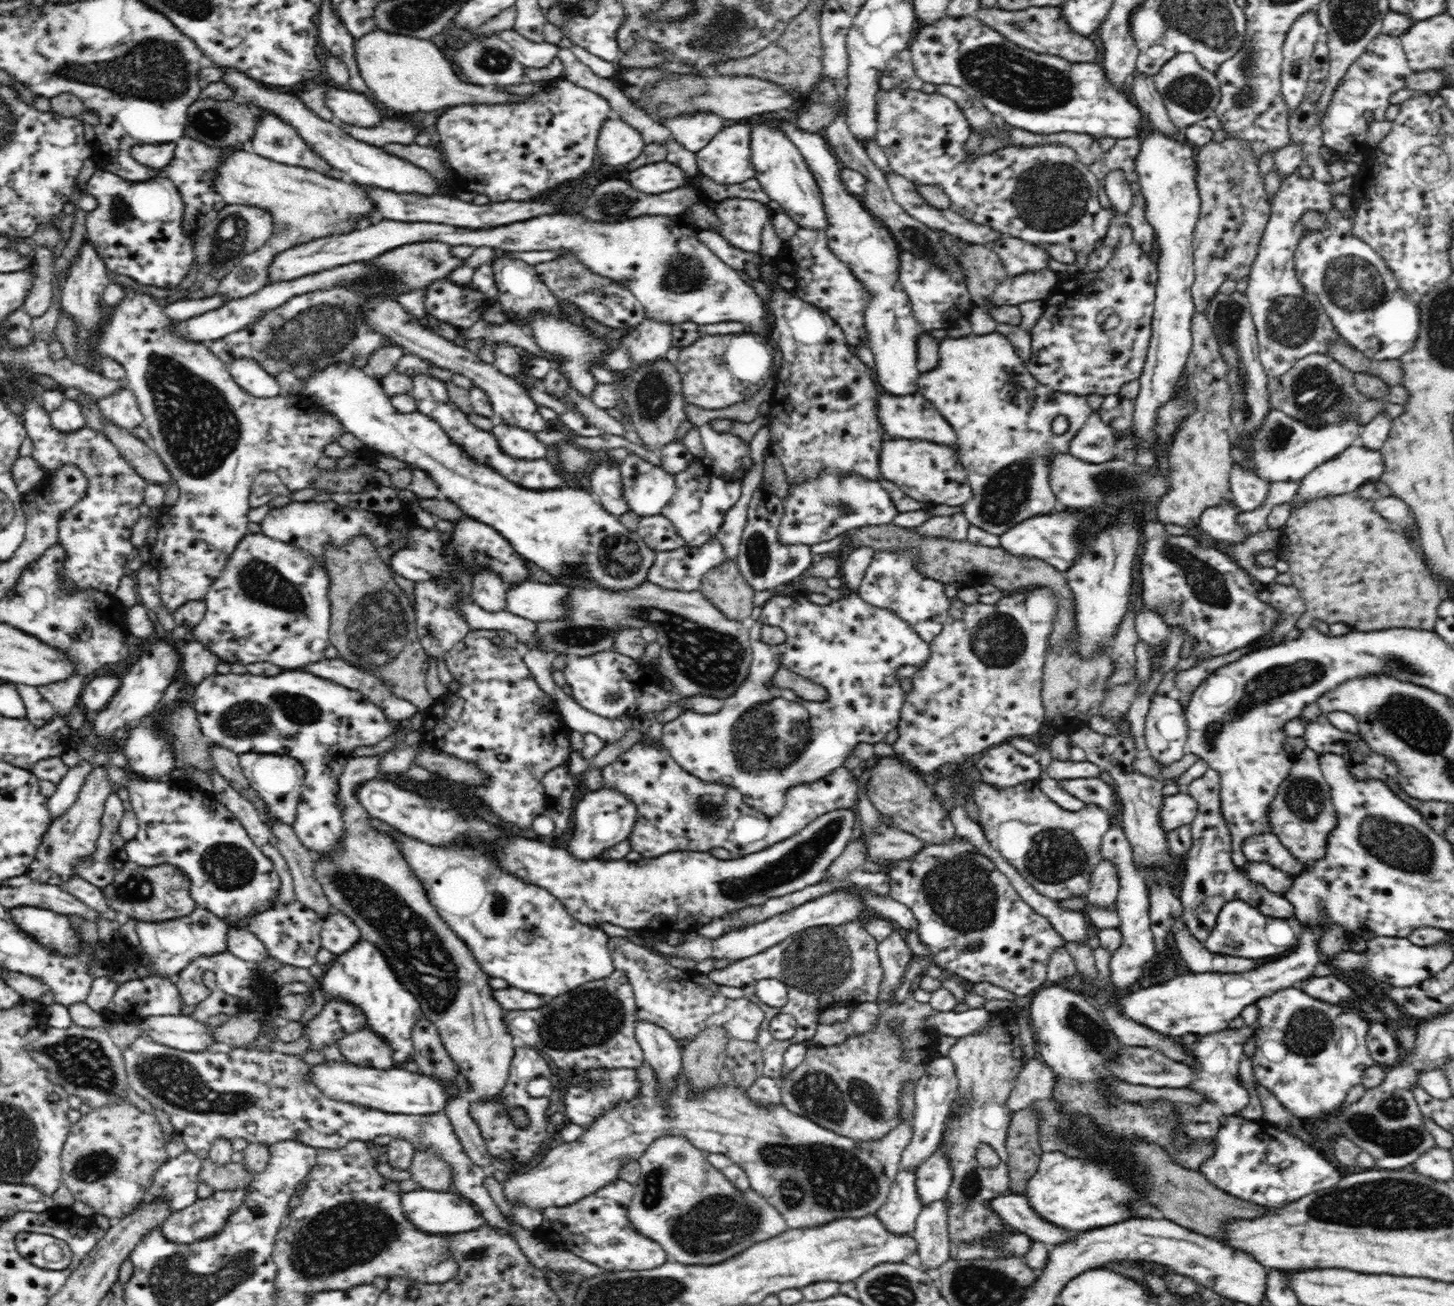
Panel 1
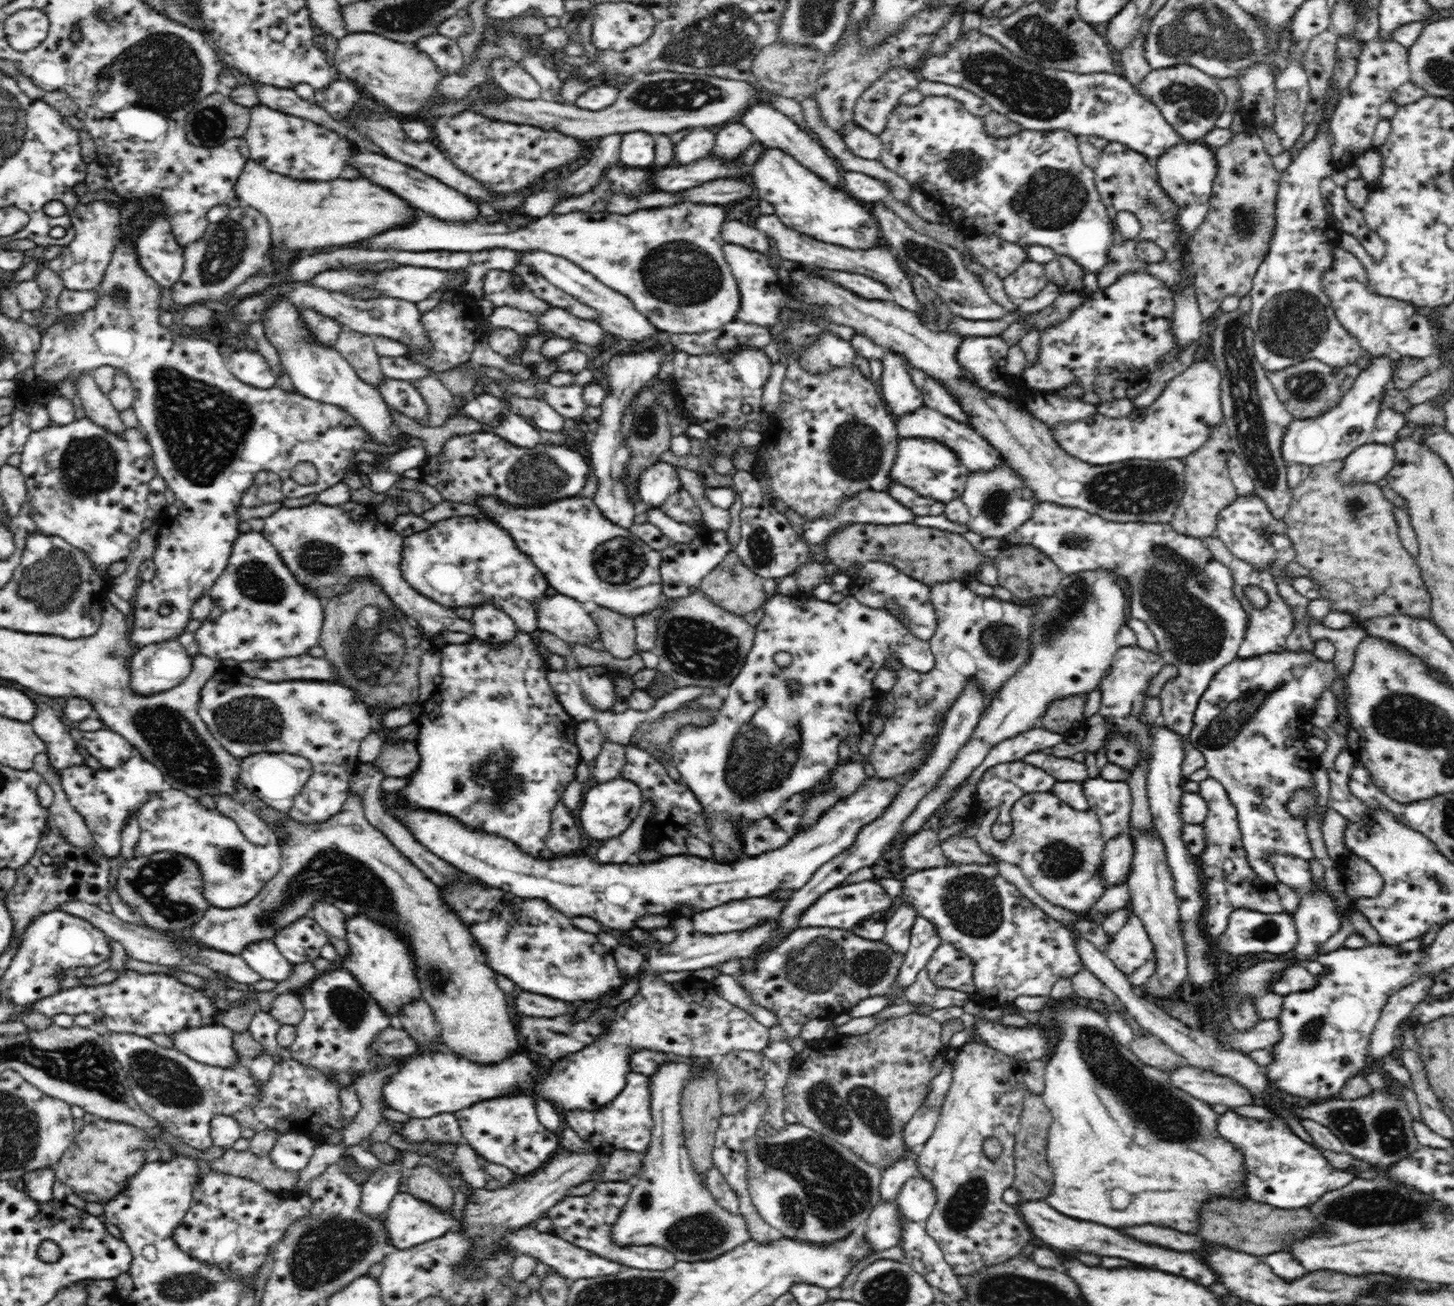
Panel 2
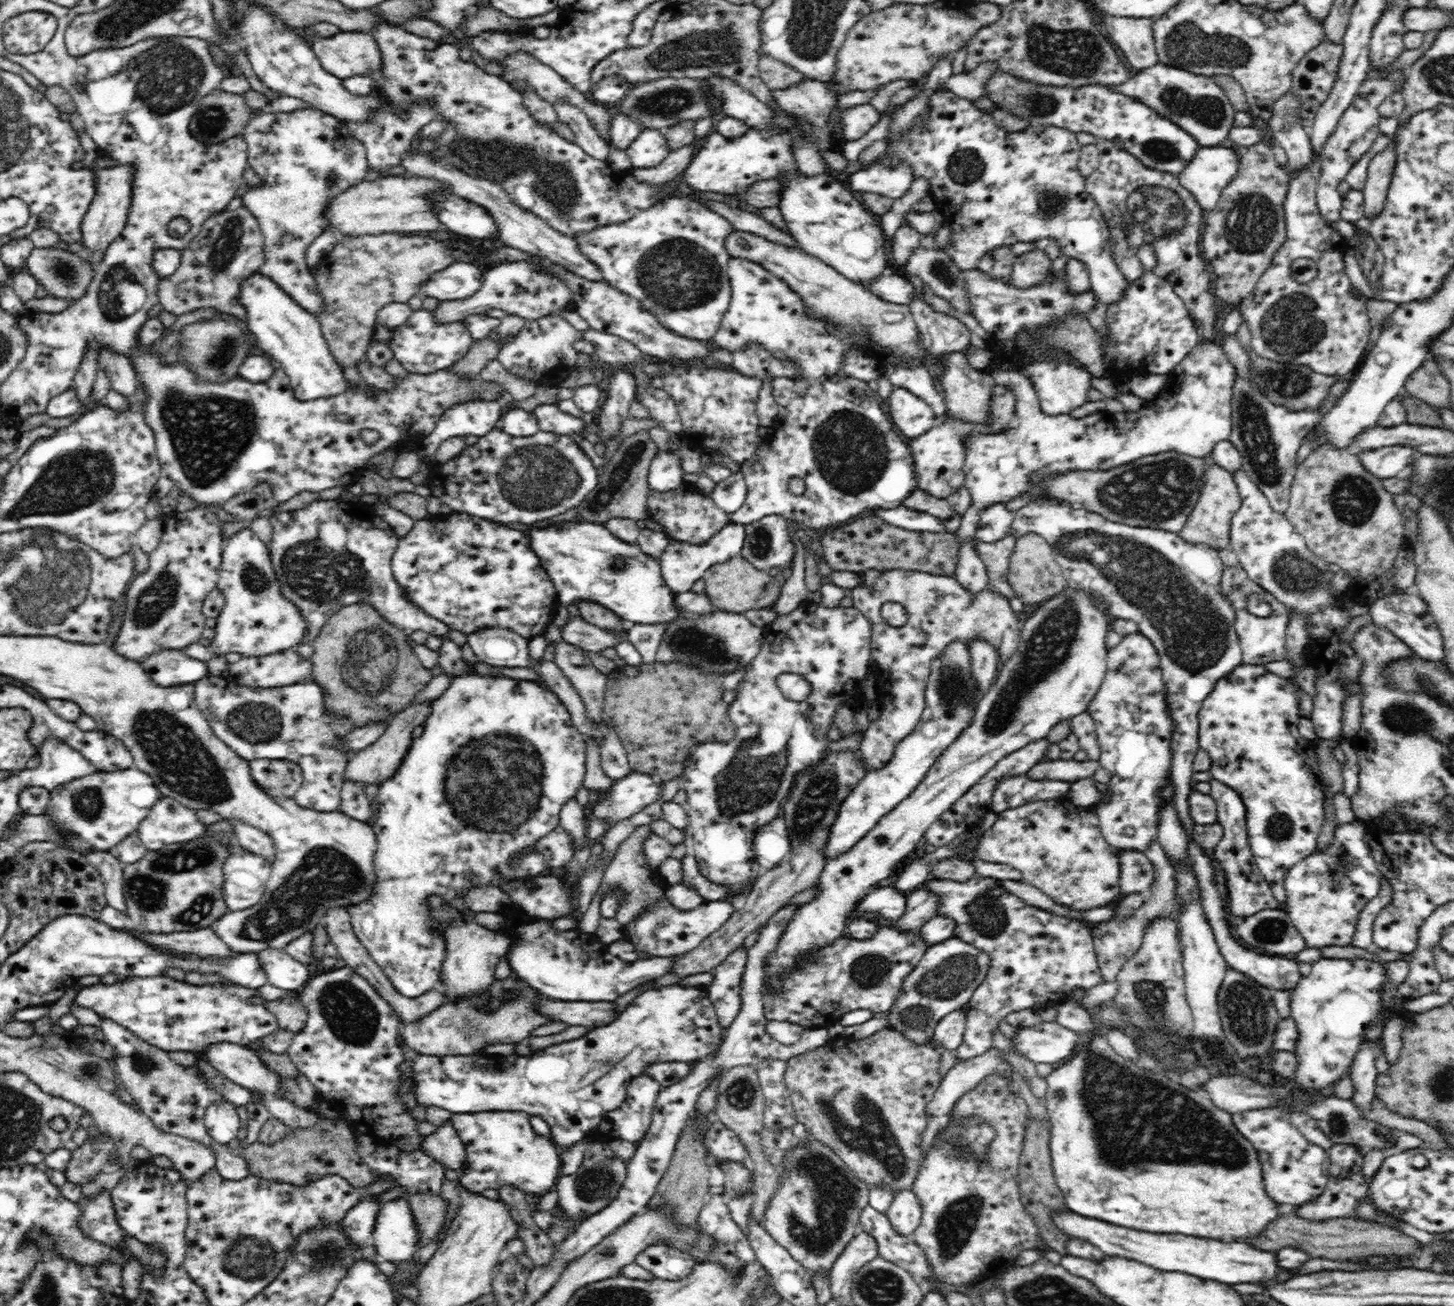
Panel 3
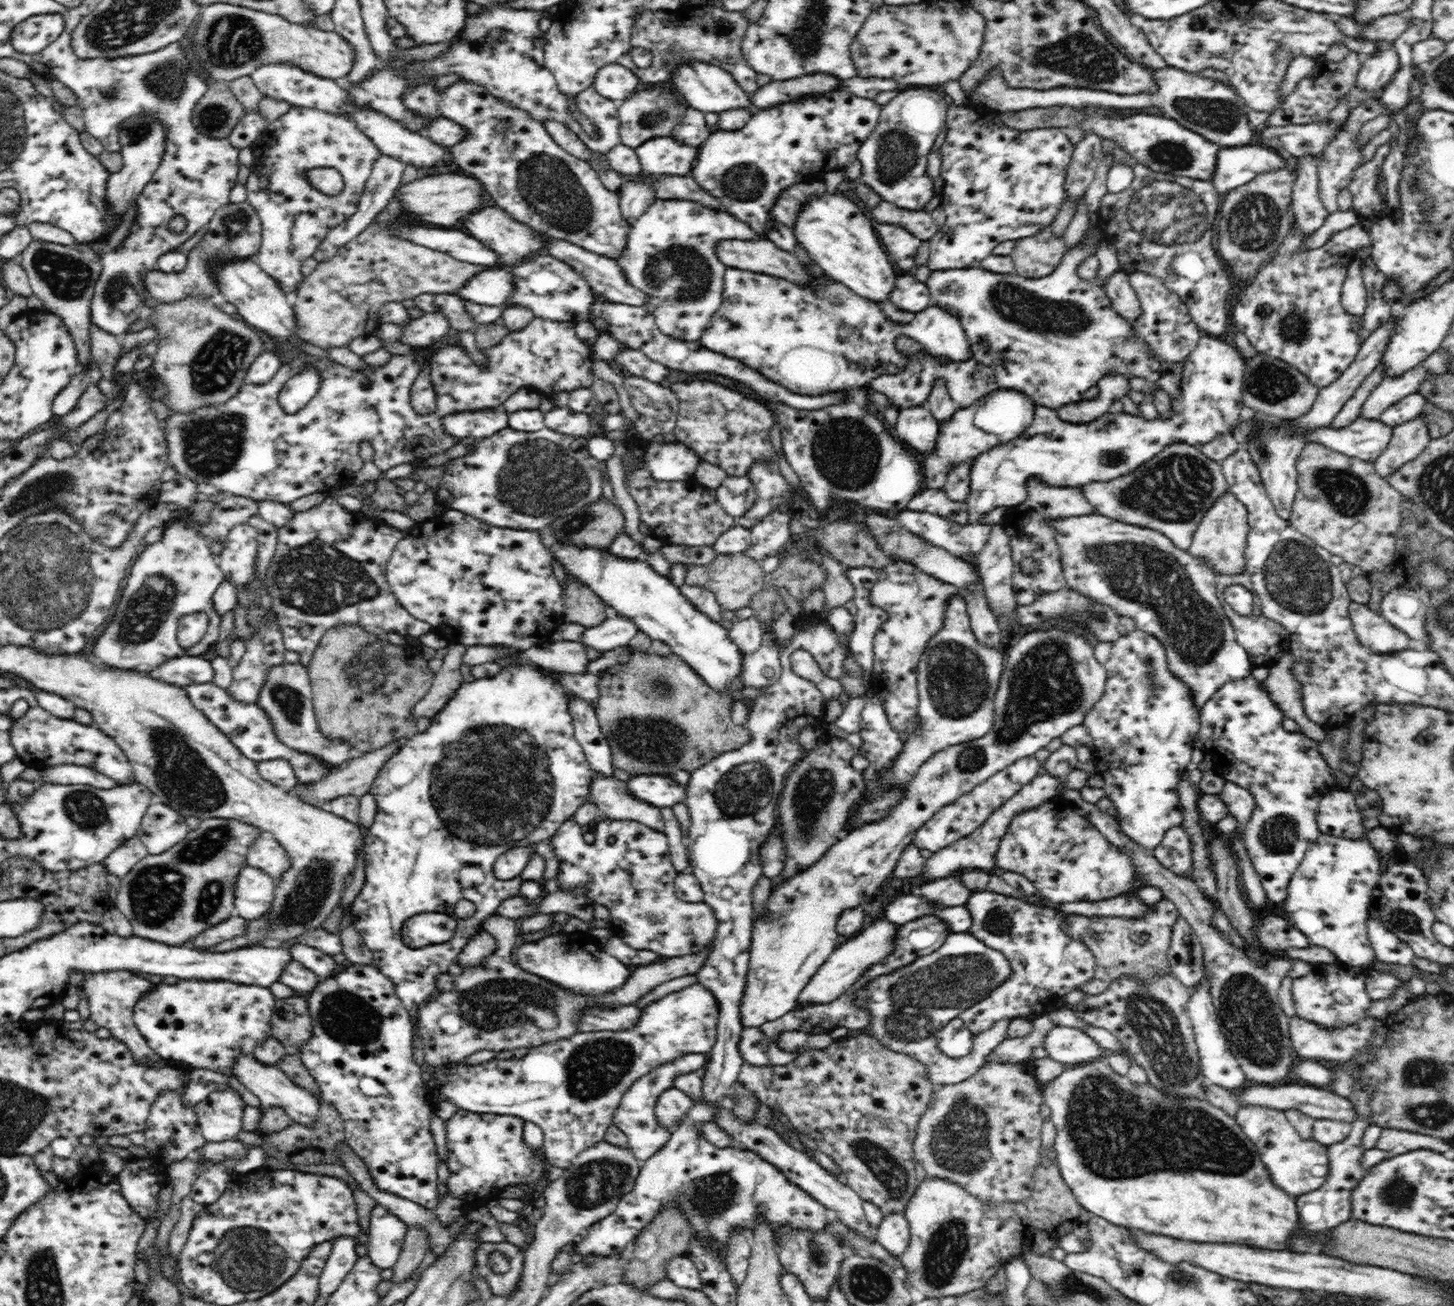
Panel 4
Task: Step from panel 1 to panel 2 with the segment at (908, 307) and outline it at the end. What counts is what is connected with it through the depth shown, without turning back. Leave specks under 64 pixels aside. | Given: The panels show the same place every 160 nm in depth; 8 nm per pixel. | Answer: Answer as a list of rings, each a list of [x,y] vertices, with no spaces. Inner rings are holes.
[[[758,102],[750,106],[743,111],[743,114],[738,118],[738,122],[742,123],[764,147],[786,151],[786,154],[794,157],[802,166],[814,171],[826,182],[840,188],[842,171],[836,164],[836,160],[830,158],[830,155],[826,153],[826,149],[814,140],[814,136],[808,130],[800,129],[788,116],[781,114],[768,103]],[[886,351],[882,378],[878,382],[880,392],[889,412],[895,418],[916,412],[925,406],[922,393],[914,386],[908,373],[909,364],[902,355]]]

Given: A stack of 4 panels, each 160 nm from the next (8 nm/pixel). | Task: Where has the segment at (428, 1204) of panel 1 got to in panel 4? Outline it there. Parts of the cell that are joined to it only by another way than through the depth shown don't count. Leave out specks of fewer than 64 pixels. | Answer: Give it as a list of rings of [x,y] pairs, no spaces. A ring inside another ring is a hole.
[[[376,1205],[370,1212],[367,1230],[366,1243],[369,1249],[366,1256],[379,1269],[392,1268],[398,1260],[400,1244],[407,1233],[406,1225],[398,1217],[389,1213],[386,1208]]]

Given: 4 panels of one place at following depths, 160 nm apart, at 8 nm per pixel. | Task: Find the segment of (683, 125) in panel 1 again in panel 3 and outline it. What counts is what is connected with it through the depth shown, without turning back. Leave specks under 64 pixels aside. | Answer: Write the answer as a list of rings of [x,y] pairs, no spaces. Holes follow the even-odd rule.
[[[693,145],[683,146],[672,151],[658,166],[647,169],[633,167],[630,173],[640,183],[652,185],[656,189],[662,188],[686,170],[693,159],[694,151],[696,148]]]

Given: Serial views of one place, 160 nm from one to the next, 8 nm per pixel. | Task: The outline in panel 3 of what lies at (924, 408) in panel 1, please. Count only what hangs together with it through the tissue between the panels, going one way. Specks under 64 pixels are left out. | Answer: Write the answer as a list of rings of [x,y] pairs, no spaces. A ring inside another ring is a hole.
[[[1202,339],[1180,364],[1167,374],[1166,386],[1158,398],[1137,411],[1110,413],[1108,410],[1100,410],[1084,418],[1074,418],[1069,414],[1046,414],[1042,412],[1034,387],[1020,371],[994,368],[991,375],[996,385],[1002,385],[1014,393],[1016,422],[1002,433],[974,435],[968,439],[964,486],[969,491],[971,504],[962,515],[959,530],[954,533],[958,555],[954,576],[971,594],[984,592],[989,584],[987,566],[975,549],[980,516],[986,508],[996,504],[1006,505],[1026,495],[1030,497],[1030,501],[1044,498],[1046,484],[1054,478],[1060,478],[1062,474],[1112,470],[1160,452],[1176,451],[1190,457],[1204,458],[1212,453],[1218,442],[1229,440],[1233,429],[1233,386],[1238,378],[1237,370],[1235,364],[1226,356],[1225,350],[1214,340]]]

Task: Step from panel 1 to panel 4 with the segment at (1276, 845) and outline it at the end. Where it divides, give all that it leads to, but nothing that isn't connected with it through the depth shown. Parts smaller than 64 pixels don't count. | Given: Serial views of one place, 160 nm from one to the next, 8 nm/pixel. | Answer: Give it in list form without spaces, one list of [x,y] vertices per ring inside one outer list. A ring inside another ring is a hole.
[[[1321,834],[1305,852],[1302,862],[1294,871],[1289,882],[1288,896],[1282,914],[1292,927],[1298,928],[1310,941],[1310,945],[1322,946],[1336,957],[1336,961],[1368,973],[1377,961],[1370,940],[1368,939],[1367,920],[1368,902],[1372,892],[1382,879],[1381,854],[1372,846],[1366,836],[1360,840],[1338,838]]]

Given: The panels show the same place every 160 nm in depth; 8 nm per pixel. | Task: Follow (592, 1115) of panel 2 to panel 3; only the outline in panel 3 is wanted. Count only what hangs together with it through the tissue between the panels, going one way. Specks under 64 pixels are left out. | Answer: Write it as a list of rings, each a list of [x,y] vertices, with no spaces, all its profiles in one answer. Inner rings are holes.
[[[645,1074],[631,1078],[623,1103],[616,1110],[611,1110],[606,1114],[602,1126],[597,1128],[591,1138],[593,1138],[594,1142],[604,1143],[612,1138],[622,1138],[634,1143],[637,1149],[637,1145],[645,1139],[646,1133],[650,1128],[651,1112],[654,1108],[655,1099],[662,1088],[658,1081]]]

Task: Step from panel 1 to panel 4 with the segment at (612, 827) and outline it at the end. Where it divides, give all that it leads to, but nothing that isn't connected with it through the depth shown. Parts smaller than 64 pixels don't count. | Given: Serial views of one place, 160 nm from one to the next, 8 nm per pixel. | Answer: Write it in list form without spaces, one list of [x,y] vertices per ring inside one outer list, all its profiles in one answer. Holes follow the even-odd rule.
[[[636,775],[627,782],[631,795],[640,800],[668,808],[682,803],[687,797],[687,785],[684,785],[669,775]]]

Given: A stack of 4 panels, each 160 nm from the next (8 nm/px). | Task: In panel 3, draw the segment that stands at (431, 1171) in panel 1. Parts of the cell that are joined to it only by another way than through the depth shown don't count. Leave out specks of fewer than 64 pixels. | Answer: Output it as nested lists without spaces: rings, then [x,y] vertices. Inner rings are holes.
[[[416,1193],[407,1198],[410,1213],[414,1217],[417,1230],[417,1247],[428,1245],[434,1241],[444,1225],[444,1213],[447,1202],[439,1195]]]

